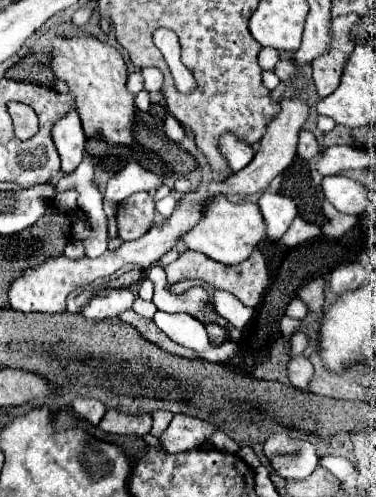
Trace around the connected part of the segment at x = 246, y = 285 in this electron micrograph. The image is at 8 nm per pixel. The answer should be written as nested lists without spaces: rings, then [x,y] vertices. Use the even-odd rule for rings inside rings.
[[[254,249],[252,255],[248,257],[248,261],[244,263],[238,263],[238,265],[222,265],[222,263],[216,263],[212,259],[208,259],[206,255],[202,253],[196,253],[196,251],[184,251],[172,265],[168,265],[166,269],[166,277],[168,277],[168,283],[178,283],[178,281],[184,281],[184,279],[202,279],[206,281],[208,285],[216,287],[216,289],[224,289],[232,295],[236,295],[244,305],[248,307],[256,307],[260,305],[266,289],[268,289],[268,283],[270,283],[270,277],[268,277],[268,269],[266,269],[266,259],[264,255]]]

